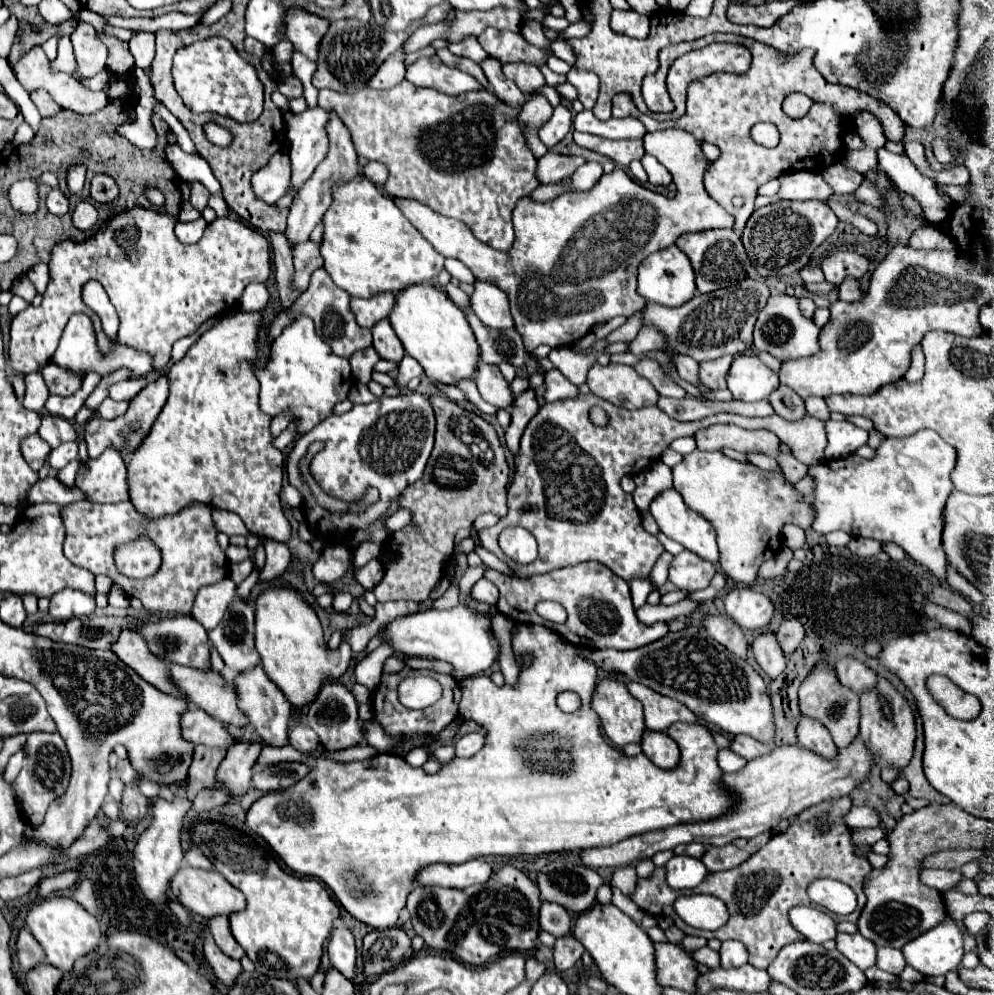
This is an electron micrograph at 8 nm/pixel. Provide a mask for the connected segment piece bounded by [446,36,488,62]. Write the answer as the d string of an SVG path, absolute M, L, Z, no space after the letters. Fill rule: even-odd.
M466 36L466 38L462 38L460 42L450 42L450 40L446 40L446 44L448 44L448 50L450 52L454 52L454 54L458 54L458 56L466 56L466 58L470 58L470 60L474 60L474 62L480 62L480 60L484 60L488 54L484 52L484 48L480 46L480 42L476 40L476 36Z

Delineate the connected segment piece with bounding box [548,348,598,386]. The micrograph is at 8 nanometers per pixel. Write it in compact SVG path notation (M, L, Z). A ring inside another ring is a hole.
M554 348L548 354L550 362L572 382L572 384L584 384L586 382L586 374L588 370L594 366L598 352L590 352L590 354L578 354L574 350L568 348Z

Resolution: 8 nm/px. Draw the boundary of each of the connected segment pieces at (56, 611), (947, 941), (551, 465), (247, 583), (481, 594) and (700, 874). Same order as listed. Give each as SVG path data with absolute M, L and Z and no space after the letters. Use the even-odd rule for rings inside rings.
M62 590L50 598L48 614L52 618L72 618L72 616L88 616L96 610L94 598L80 594L78 590Z
M952 916L924 932L902 948L906 962L924 976L940 976L956 970L964 956L964 928Z
M580 392L576 398L544 404L528 422L516 454L514 480L508 486L508 516L496 526L478 532L480 544L506 562L516 578L530 578L536 574L546 574L554 568L574 566L590 560L608 566L626 582L634 578L646 578L664 548L656 536L644 530L642 514L636 508L632 494L622 492L620 478L648 470L672 440L694 436L700 428L718 422L736 424L742 428L766 428L774 432L792 450L792 456L806 466L816 466L824 460L824 448L827 445L825 422L810 415L798 421L786 420L778 414L768 418L718 414L694 422L676 422L656 406L626 410L612 406L592 392ZM592 406L600 406L608 412L610 426L598 428L590 424L588 410ZM506 526L522 526L538 540L538 560L534 564L520 566L502 554L498 546L498 534Z
M254 568L252 574L238 586L238 596L240 596L240 598L248 598L248 596L250 596L250 590L252 590L252 586L258 582L258 578L260 578L260 570Z
M482 578L482 580L478 580L478 582L474 584L470 596L472 596L476 602L484 602L484 604L488 604L488 606L496 606L496 602L498 602L498 590L496 590L496 586L494 586L492 582L488 582L486 578Z
M672 856L666 864L666 882L668 886L682 890L682 888L694 888L698 886L704 876L708 874L702 860L692 856Z

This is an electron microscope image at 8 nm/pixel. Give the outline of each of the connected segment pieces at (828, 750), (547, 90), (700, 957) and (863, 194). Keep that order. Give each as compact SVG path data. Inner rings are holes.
M800 714L798 726L796 726L796 736L802 746L806 746L808 750L812 750L820 756L832 758L836 754L836 746L830 738L830 732L816 718Z
M542 86L542 88L538 88L534 94L540 94L540 96L544 96L550 104L552 104L552 108L556 108L558 104L560 104L560 94L552 88L552 86Z
M704 946L704 948L696 950L696 952L692 954L692 958L694 958L696 962L700 962L700 964L708 966L710 970L720 968L720 954L718 954L718 952L714 952L714 950L710 950L708 946Z
M862 182L862 186L856 190L856 194L854 194L860 202L864 202L864 204L870 204L870 206L874 206L874 208L882 208L884 210L884 200L882 200L882 196L872 188L872 184L868 184L868 182Z

